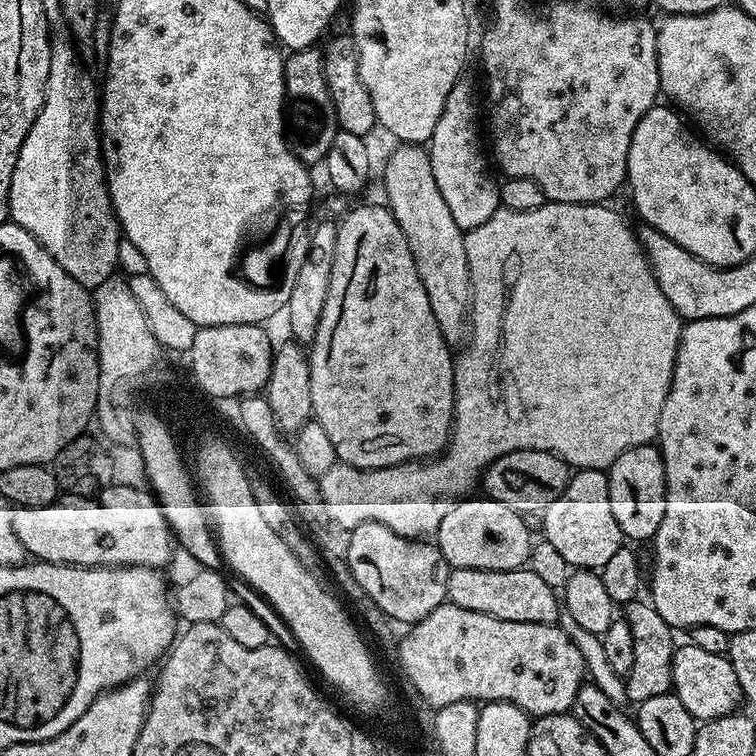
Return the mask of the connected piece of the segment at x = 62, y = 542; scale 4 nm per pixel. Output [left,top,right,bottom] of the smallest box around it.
[12,486,174,570]

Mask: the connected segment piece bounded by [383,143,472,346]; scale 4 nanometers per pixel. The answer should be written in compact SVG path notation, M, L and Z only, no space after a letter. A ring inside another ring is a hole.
M401 143L396 147L400 148L394 149L384 164L383 199L402 234L406 234L418 278L422 286L426 286L430 310L434 310L434 318L438 318L445 342L449 346L460 346L469 339L472 311L472 283L464 232L458 222L454 222L454 214L450 214L450 206L446 206L438 190L438 182L434 182L434 170L427 151L414 144Z

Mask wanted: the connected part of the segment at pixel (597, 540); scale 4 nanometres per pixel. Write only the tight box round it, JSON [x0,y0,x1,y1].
[542,468,626,570]

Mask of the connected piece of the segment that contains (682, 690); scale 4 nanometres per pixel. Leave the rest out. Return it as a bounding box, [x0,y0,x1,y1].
[672,642,744,722]

